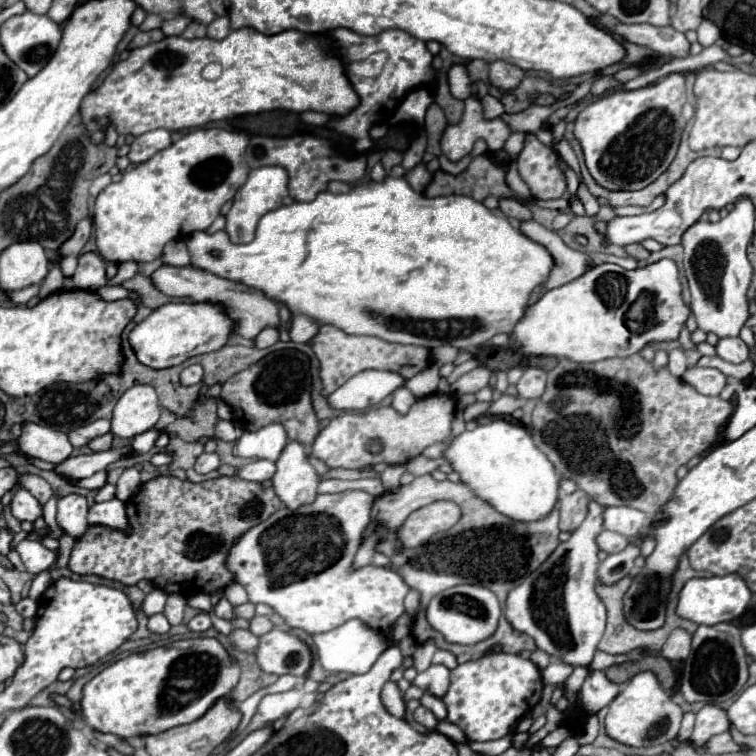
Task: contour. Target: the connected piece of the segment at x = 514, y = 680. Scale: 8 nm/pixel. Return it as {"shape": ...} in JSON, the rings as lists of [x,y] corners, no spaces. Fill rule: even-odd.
{"shape":[[[487,654],[479,660],[459,664],[451,670],[451,686],[443,696],[447,720],[457,724],[469,740],[487,742],[499,740],[509,730],[517,728],[521,718],[541,700],[543,678],[541,670],[519,654]]]}

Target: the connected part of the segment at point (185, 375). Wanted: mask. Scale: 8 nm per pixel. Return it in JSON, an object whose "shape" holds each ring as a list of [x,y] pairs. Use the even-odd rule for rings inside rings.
{"shape":[[[193,364],[193,366],[187,366],[183,372],[181,372],[181,378],[179,382],[183,386],[193,386],[193,384],[199,384],[203,378],[203,368],[199,364]]]}

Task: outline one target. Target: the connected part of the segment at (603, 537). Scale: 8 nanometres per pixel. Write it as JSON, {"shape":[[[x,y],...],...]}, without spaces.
{"shape":[[[603,530],[603,532],[597,536],[597,546],[599,546],[599,550],[603,550],[603,552],[607,552],[607,554],[611,554],[611,552],[621,552],[621,550],[627,546],[627,538],[623,538],[621,534]]]}

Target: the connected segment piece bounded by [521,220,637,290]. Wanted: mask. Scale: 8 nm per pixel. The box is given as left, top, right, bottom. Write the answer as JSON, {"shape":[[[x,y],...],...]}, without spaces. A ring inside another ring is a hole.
{"shape":[[[535,220],[521,222],[521,232],[527,238],[531,238],[533,242],[547,248],[547,252],[553,256],[555,266],[553,266],[543,290],[551,290],[551,288],[563,286],[563,284],[575,280],[575,278],[579,278],[581,274],[585,274],[587,266],[599,266],[599,264],[605,264],[605,262],[613,262],[613,264],[619,264],[627,270],[637,268],[633,258],[617,258],[617,256],[609,256],[609,254],[591,254],[591,252],[573,250],[559,238],[557,232],[543,228]]]}

